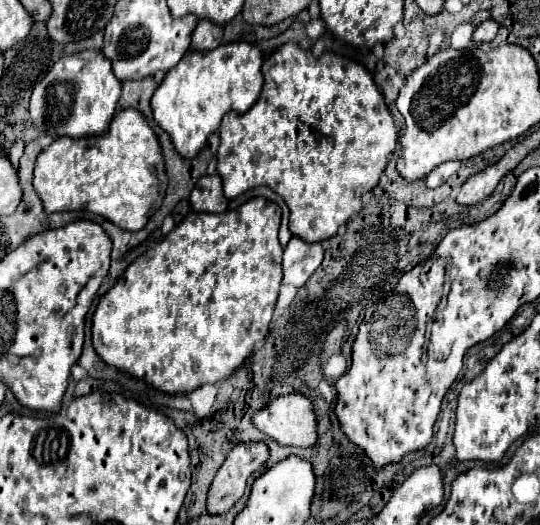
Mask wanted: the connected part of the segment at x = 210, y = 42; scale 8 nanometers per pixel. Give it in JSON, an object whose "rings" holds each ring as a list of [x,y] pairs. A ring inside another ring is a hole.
{"rings":[[[200,20],[192,32],[190,50],[212,50],[222,40],[222,28],[214,26],[214,22]]]}

